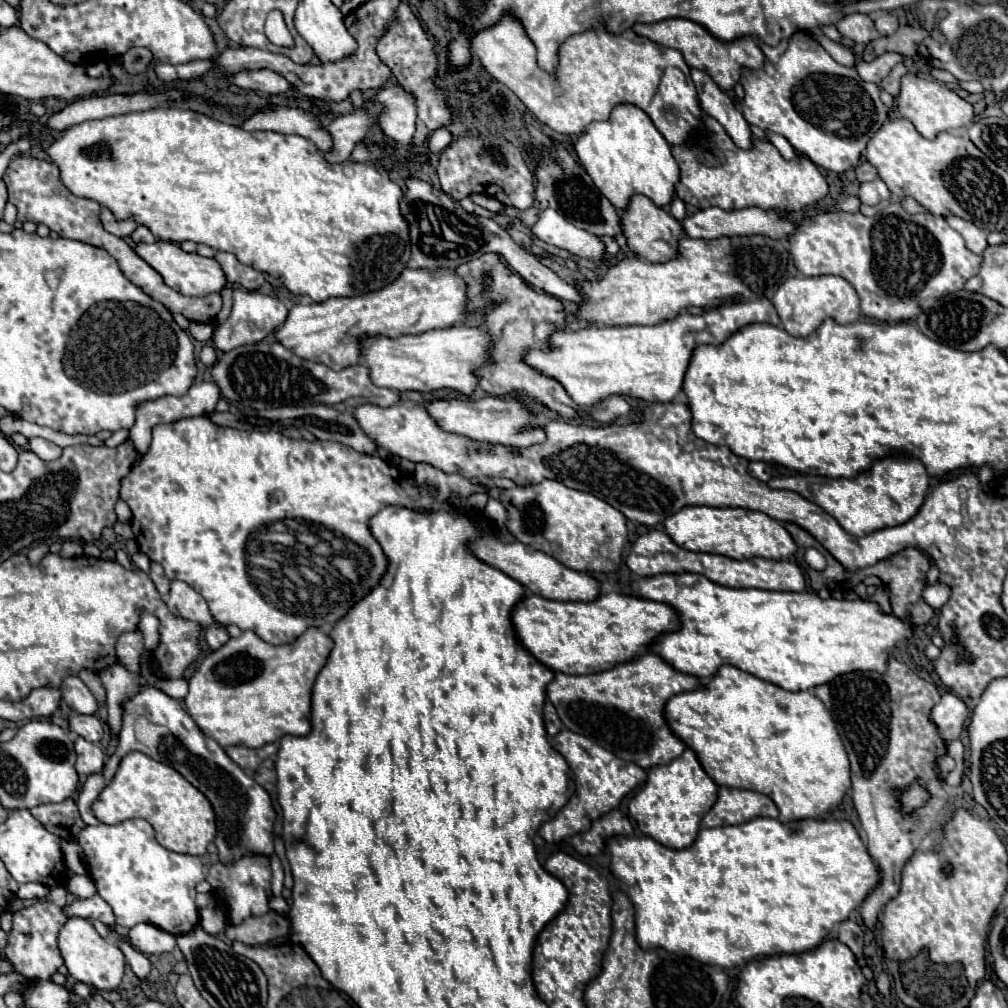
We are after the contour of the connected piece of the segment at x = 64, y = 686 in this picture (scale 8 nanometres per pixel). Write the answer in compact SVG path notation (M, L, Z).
M67 676L61 682L61 696L63 696L65 704L69 708L77 710L79 714L97 714L99 706L95 702L93 694L77 676Z

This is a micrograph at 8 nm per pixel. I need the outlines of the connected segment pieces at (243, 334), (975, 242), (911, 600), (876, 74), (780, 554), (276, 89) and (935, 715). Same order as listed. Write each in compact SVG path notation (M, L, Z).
M235 290L233 292L233 310L231 316L215 330L213 344L217 350L227 352L233 350L235 346L259 342L265 336L269 336L275 328L279 328L287 318L287 308L281 304L279 298L263 294L263 292L245 292L245 290Z
M947 216L945 220L947 220L947 224L953 230L957 230L963 236L963 240L965 240L965 244L967 244L967 248L971 252L981 254L989 246L987 244L987 232L981 230L981 228L977 228L973 222L967 222L967 220L959 218L959 216Z
M905 548L903 552L899 554L893 554L891 558L887 560L881 560L877 562L875 566L867 568L865 574L867 576L879 576L887 588L887 594L889 594L889 600L891 600L891 608L893 608L893 614L901 620L907 620L911 624L925 624L931 620L931 616L935 614L935 610L931 606L927 606L921 598L921 590L925 588L925 574L931 566L931 560L917 548Z
M887 52L887 54L881 54L877 56L873 62L859 62L857 64L857 72L859 76L865 80L865 82L875 82L879 84L889 72L891 68L901 62L903 56L901 54L893 54L893 52Z
M687 506L665 520L665 532L673 538L677 546L685 550L721 554L733 560L747 560L755 556L771 560L787 560L797 550L791 534L777 520L769 518L763 512L751 510Z
M243 70L231 76L231 82L239 88L257 90L263 94L283 94L293 88L281 74L271 70Z
M945 692L941 696L941 702L933 706L931 710L931 722L937 726L939 736L949 744L951 740L957 740L961 730L963 730L963 722L967 718L967 706L961 698L957 698L951 692Z

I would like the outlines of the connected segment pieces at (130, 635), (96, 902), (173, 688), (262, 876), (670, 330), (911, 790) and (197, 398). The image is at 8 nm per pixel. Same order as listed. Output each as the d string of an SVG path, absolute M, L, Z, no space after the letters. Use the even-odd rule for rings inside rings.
M139 630L121 634L121 638L117 642L117 660L129 672L139 672L141 670L139 656L143 654L143 650L145 650L143 648L143 636Z
M99 894L91 896L87 900L75 900L71 906L67 906L67 916L81 916L87 920L93 918L93 920L103 922L109 930L115 930L115 918L109 912L107 902Z
M185 678L171 680L171 682L163 682L163 684L157 684L155 688L163 690L167 696L171 696L175 700L183 700L187 696L187 682L185 682Z
M255 854L255 856L243 856L239 862L231 866L223 866L221 862L213 864L207 874L207 882L215 888L215 892L221 892L227 902L227 912L231 924L239 924L249 916L263 916L269 910L269 898L271 898L271 868L269 868L269 858ZM245 906L253 910L245 910Z
M757 298L711 308L699 316L681 312L655 326L591 326L577 332L557 330L549 336L547 350L527 348L523 360L541 374L555 378L579 406L595 406L613 394L645 402L671 402L681 392L691 346L695 346L695 342L723 342L731 330L739 330L739 326L751 322L771 322L779 326L775 306L767 298Z
M911 784L899 792L899 804L901 804L901 814L909 816L917 808L923 808L925 802L929 800L929 792L921 784Z
M195 382L189 392L185 396L163 396L163 398L157 398L155 402L145 402L143 406L139 406L137 410L137 422L135 426L131 428L131 440L137 448L139 454L145 454L149 444L151 444L151 428L157 426L157 424L173 424L177 420L183 420L183 418L193 418L193 416L207 416L215 410L217 402L221 398L221 392L219 392L219 386L215 382Z

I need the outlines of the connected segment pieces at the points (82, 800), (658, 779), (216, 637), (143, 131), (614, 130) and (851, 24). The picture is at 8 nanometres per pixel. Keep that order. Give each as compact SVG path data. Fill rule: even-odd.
M95 772L87 778L87 782L83 784L83 790L79 794L79 800L77 800L77 806L79 806L79 812L81 812L81 818L85 824L89 826L95 826L99 820L93 816L91 812L91 804L95 802L95 798L101 794L101 790L107 786L105 778L101 772Z
M687 748L681 758L649 770L645 786L629 802L629 816L637 822L643 836L653 838L667 848L683 850L695 842L701 818L711 810L715 798L717 784L705 774L695 752Z
M213 622L205 628L205 640L207 644L211 646L211 650L217 650L219 646L223 646L227 640L229 640L229 634L227 634L227 628L219 622Z
M153 108L145 112L129 112L119 116L107 116L101 120L87 120L79 126L73 126L71 130L65 130L59 140L55 140L53 146L47 148L47 154L61 170L61 180L67 186L69 192L75 196L91 198L99 202L101 206L107 206L117 220L135 220L137 224L147 226L159 240L167 242L185 242L193 240L205 246L211 246L213 250L225 250L233 252L239 262L259 270L267 272L275 278L283 280L283 286L301 296L309 296L313 302L325 302L333 296L359 296L367 294L379 288L389 286L397 280L401 270L405 268L409 256L411 256L411 242L409 242L409 224L401 216L399 200L403 198L403 190L389 180L387 174L379 172L377 168L369 164L359 162L327 162L319 150L301 136L285 136L275 132L247 132L239 126L217 122L205 114L197 114L191 110L179 110L179 108Z
M617 104L609 120L591 122L577 138L575 152L595 186L617 210L625 210L635 194L651 198L657 206L667 206L675 196L679 166L671 156L671 148L651 118L633 104Z
M849 14L843 20L837 22L837 30L841 36L851 38L857 44L867 44L875 38L879 38L879 32L875 30L873 20L867 14Z

